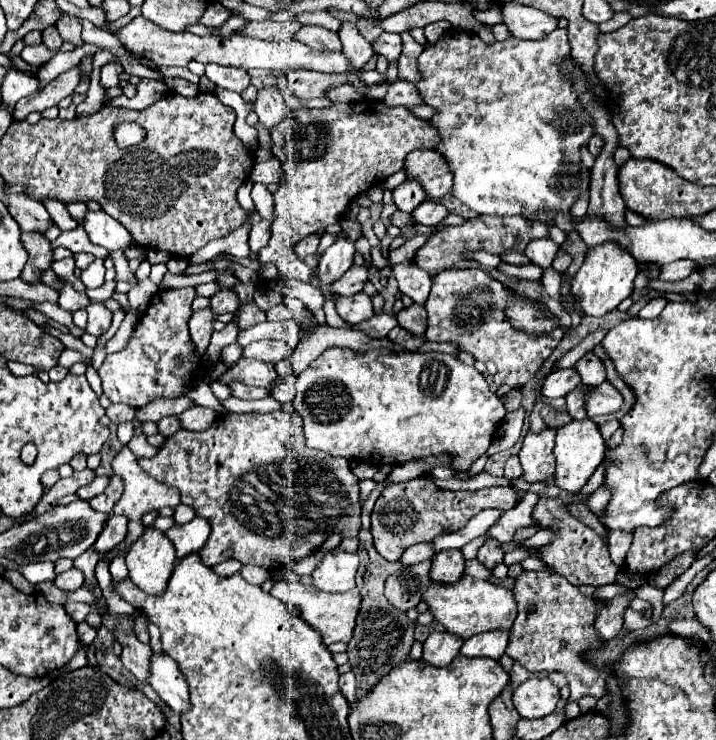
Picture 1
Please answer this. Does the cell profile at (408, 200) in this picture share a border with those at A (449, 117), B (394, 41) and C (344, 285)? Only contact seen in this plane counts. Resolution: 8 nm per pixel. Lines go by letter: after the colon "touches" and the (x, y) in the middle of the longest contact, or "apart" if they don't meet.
A: apart
B: apart
C: apart

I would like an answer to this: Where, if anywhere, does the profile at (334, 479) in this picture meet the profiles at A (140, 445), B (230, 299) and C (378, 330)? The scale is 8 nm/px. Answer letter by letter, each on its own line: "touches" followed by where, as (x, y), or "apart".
A: touches (151, 457)
B: apart
C: apart

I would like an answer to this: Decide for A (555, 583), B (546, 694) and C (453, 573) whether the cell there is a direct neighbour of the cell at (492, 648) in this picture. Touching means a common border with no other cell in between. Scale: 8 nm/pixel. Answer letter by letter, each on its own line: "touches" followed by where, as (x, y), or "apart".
A: touches (508, 641)
B: apart
C: apart

